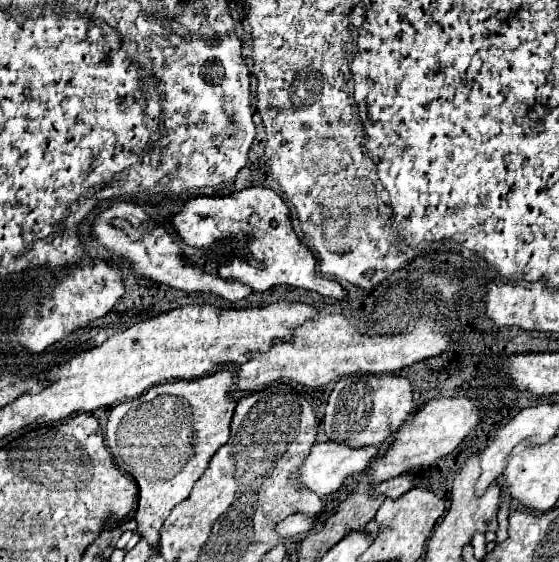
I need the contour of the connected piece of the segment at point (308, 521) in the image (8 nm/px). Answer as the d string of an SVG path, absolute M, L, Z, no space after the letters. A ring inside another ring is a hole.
M293 514L293 516L289 516L277 524L277 532L281 536L301 536L301 534L309 532L313 528L313 524L315 524L313 518Z

